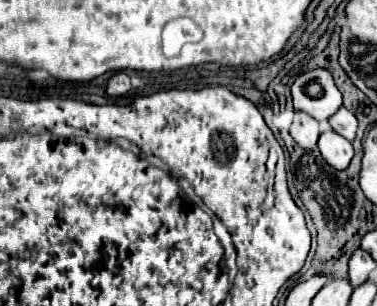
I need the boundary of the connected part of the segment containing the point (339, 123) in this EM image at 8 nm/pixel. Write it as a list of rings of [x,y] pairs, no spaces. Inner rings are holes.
[[[339,108],[339,112],[335,112],[331,118],[329,118],[329,124],[331,128],[341,134],[343,138],[347,140],[353,140],[355,138],[355,132],[357,132],[357,118],[353,112],[349,112],[347,108]]]

